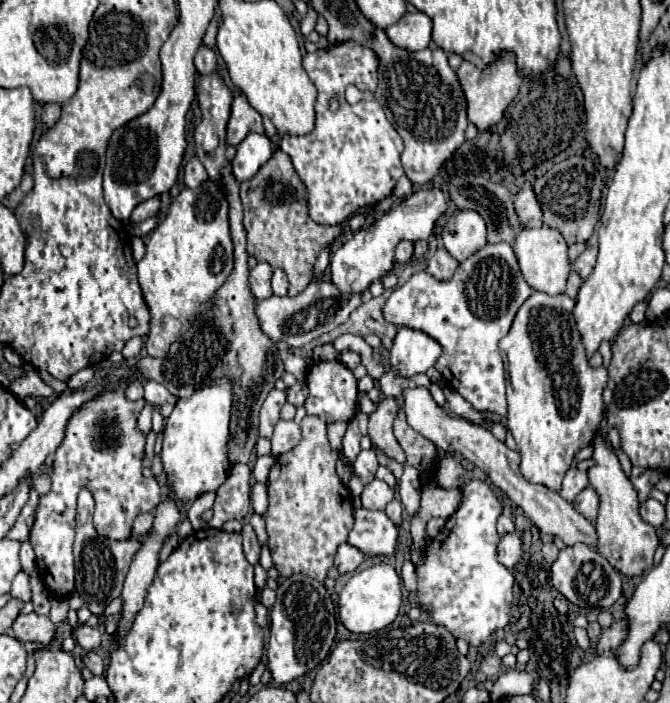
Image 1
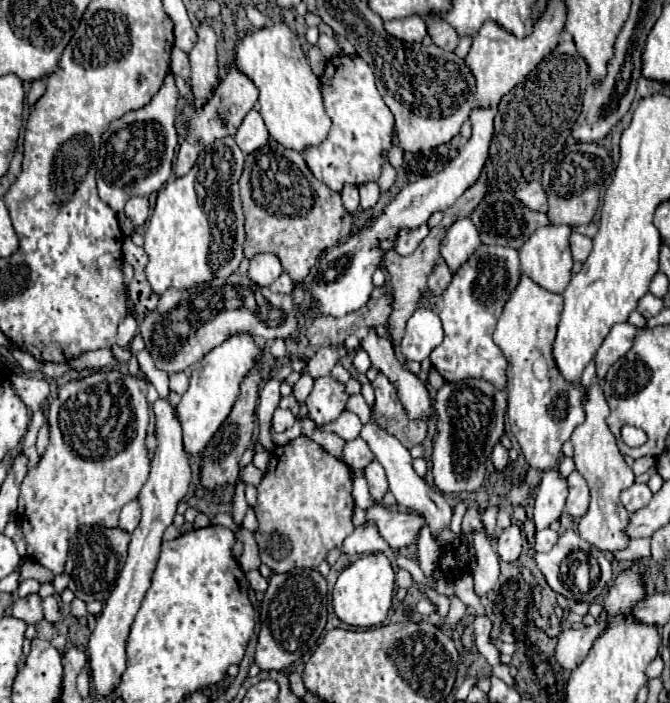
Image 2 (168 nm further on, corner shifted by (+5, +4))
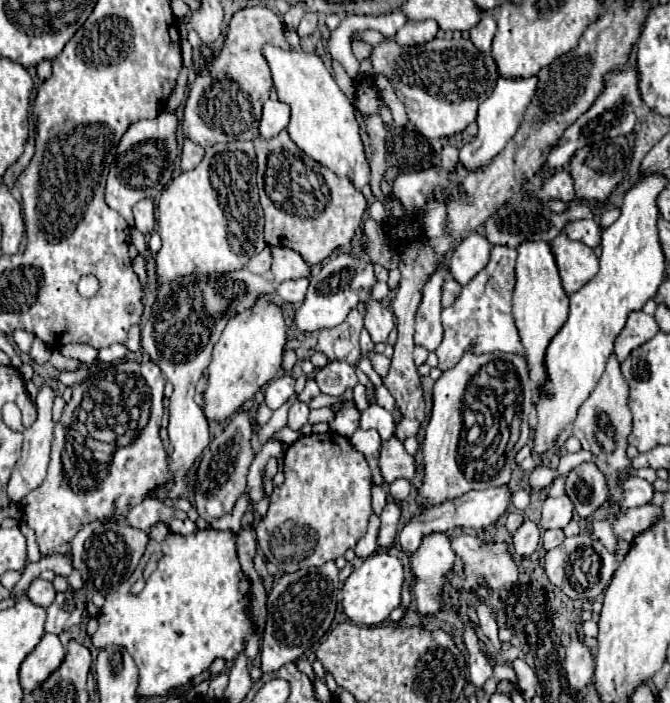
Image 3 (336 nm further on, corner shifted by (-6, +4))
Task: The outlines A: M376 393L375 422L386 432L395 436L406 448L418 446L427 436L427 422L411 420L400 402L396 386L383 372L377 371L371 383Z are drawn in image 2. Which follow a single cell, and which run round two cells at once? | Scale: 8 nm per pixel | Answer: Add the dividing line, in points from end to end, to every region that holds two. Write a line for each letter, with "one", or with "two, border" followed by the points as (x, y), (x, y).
A: one

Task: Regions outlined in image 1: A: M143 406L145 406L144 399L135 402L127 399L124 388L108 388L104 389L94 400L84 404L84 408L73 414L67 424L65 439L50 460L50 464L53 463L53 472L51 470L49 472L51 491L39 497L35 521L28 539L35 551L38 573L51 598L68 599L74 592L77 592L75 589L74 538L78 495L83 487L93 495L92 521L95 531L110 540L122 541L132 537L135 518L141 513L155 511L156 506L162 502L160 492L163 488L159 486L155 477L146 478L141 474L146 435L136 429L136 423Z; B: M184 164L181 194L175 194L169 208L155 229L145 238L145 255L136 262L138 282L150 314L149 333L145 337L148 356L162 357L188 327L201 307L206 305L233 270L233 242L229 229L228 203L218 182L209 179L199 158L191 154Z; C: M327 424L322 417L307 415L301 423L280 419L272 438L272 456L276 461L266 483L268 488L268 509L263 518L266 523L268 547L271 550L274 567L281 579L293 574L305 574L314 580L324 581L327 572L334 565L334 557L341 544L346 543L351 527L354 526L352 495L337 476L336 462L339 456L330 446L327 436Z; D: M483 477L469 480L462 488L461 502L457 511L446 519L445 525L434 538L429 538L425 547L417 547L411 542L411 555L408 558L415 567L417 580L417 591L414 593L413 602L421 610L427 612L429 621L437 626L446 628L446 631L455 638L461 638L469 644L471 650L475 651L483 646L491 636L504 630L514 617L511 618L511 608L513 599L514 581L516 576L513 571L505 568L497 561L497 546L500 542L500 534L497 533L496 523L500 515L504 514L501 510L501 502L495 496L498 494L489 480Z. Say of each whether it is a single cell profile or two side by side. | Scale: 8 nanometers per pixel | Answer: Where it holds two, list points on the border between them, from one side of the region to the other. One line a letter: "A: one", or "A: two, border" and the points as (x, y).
A: one
B: two, border (208, 179), (197, 187), (183, 186)
C: two, border (300, 423), (300, 440), (293, 447), (281, 453), (276, 459)
D: one

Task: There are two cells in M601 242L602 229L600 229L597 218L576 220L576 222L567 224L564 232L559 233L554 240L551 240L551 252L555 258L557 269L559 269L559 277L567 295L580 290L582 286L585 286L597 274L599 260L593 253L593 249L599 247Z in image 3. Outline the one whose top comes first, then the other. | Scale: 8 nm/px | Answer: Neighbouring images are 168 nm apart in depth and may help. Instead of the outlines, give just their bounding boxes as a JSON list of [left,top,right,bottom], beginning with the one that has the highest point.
[[564,218,602,249],[550,232,599,295]]

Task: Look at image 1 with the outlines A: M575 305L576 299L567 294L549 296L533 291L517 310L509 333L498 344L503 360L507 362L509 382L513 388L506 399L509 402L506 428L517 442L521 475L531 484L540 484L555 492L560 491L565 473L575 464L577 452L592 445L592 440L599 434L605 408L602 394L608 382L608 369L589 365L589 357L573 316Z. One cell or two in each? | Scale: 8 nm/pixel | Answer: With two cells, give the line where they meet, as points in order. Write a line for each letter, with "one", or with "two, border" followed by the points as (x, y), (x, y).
A: one

